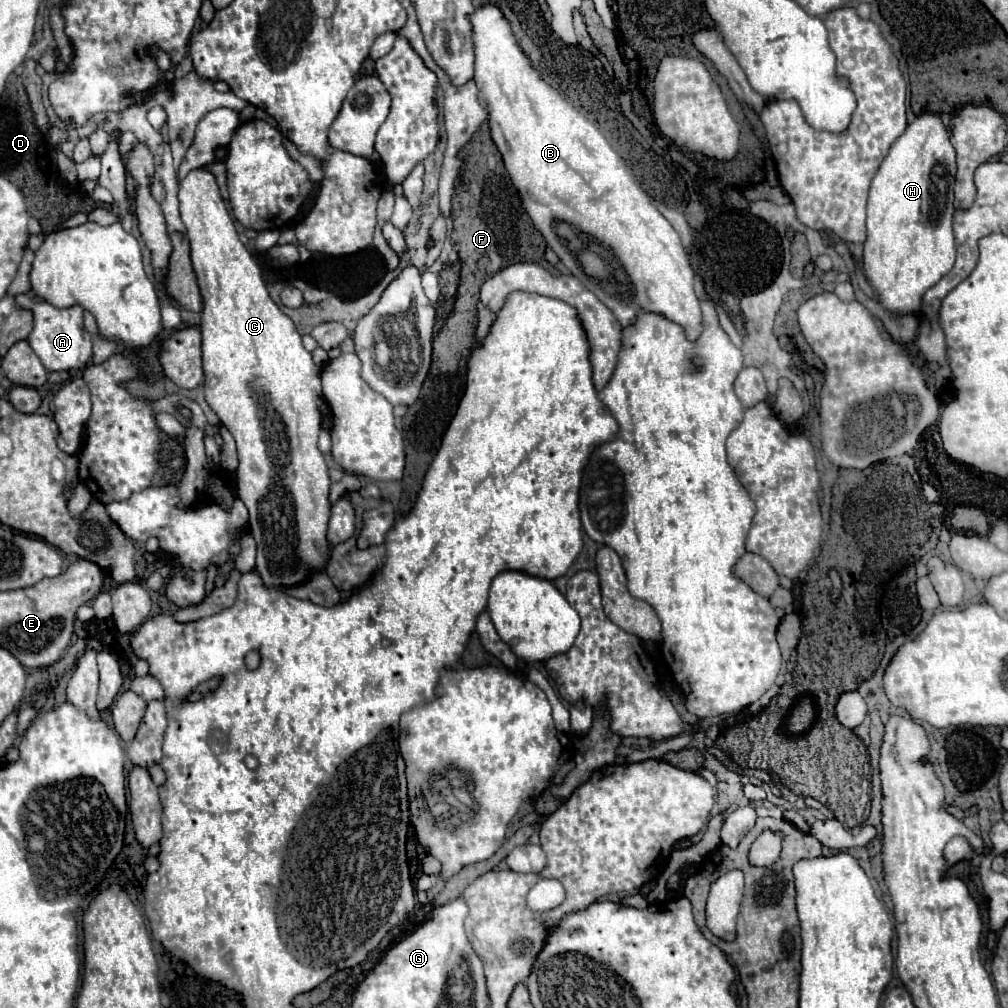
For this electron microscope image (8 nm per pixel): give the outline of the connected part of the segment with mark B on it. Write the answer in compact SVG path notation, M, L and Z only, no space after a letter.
M486 3L476 9L470 21L474 27L472 39L476 55L474 81L480 89L482 103L488 107L492 139L502 153L508 177L534 227L570 273L616 315L622 327L636 323L640 313L658 313L680 325L686 339L694 343L704 329L702 309L694 293L694 269L690 267L680 235L656 209L646 191L634 181L630 169L606 137L532 69L502 11L492 3Z

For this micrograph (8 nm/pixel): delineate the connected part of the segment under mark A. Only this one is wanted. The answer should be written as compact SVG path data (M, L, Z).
M16 295L16 303L34 313L34 329L28 337L30 347L40 357L48 371L70 371L84 369L92 359L92 337L82 327L82 307L74 305L68 309L56 309L46 301L32 299L28 295Z

